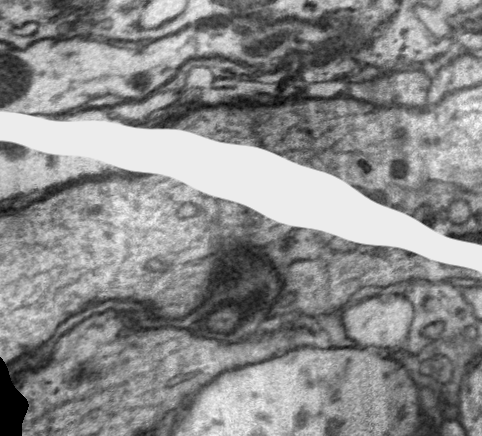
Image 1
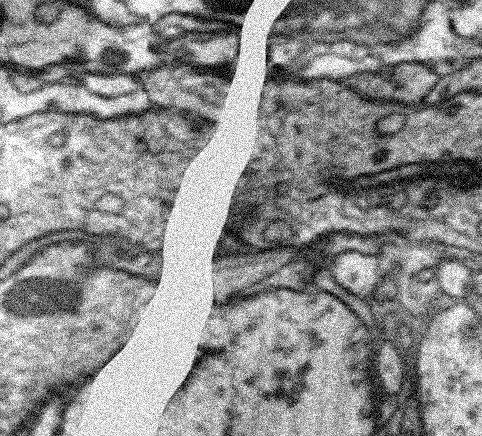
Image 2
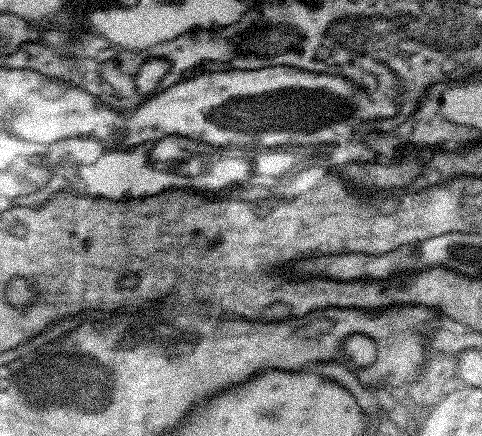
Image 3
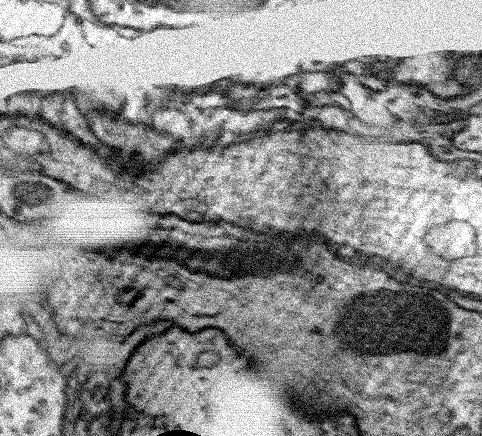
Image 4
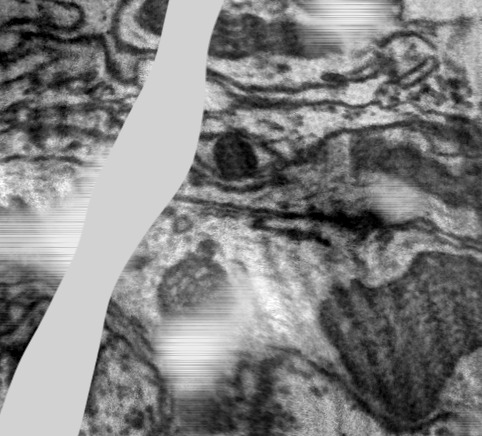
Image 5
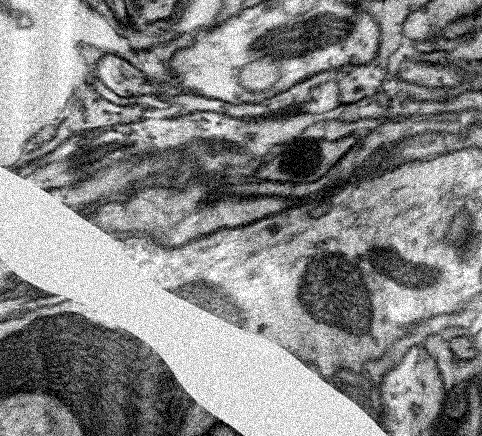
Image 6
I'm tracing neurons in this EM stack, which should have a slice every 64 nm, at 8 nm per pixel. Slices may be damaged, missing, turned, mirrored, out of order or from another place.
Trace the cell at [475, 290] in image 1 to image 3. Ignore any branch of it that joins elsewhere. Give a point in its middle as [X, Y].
[475, 368]

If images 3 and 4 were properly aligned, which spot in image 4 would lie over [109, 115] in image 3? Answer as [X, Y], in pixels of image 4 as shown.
[384, 65]

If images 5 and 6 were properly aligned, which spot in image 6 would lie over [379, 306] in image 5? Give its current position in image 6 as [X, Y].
[129, 359]

